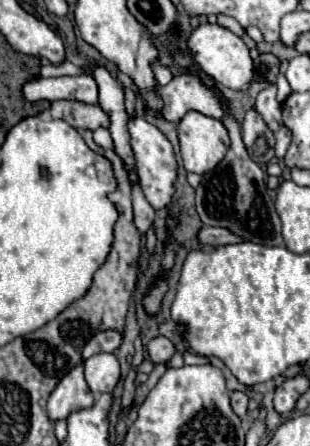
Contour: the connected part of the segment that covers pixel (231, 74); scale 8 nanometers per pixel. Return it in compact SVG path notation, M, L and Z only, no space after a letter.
M207 22L193 28L191 36L187 38L187 48L191 50L193 60L199 64L199 68L209 74L217 84L233 90L247 90L249 82L253 80L253 62L249 56L249 48L237 34L219 26L217 22Z

